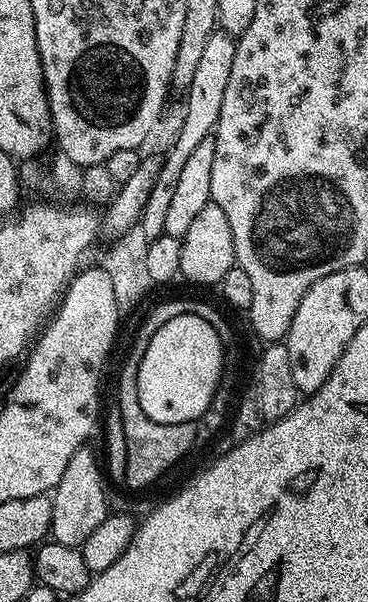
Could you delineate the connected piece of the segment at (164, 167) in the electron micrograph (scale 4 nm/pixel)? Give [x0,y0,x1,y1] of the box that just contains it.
[139,31,236,240]

